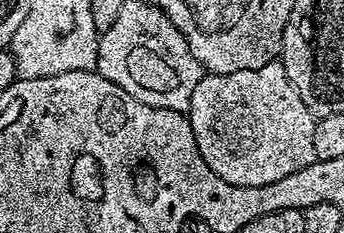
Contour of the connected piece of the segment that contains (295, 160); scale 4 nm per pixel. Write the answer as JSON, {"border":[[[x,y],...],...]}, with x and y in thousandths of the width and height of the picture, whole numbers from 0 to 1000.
{"border":[[[820,266],[773,270],[747,296],[701,296],[651,322],[593,318],[573,382],[561,382],[555,446],[538,489],[555,524],[573,639],[608,725],[680,803],[794,794],[794,777],[817,777],[817,760],[840,760],[840,742],[863,742],[863,725],[887,725],[887,708],[919,687],[910,657],[919,498],[904,489],[887,433],[875,433]]]}

